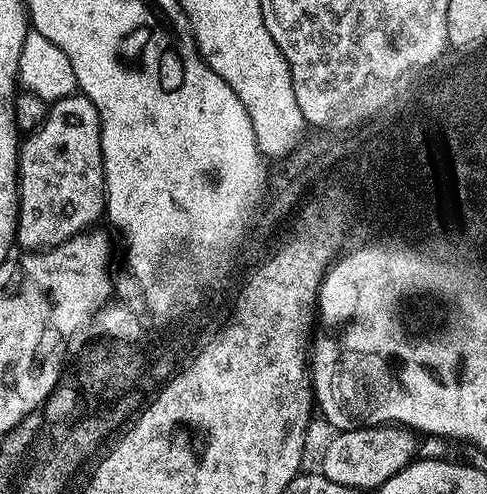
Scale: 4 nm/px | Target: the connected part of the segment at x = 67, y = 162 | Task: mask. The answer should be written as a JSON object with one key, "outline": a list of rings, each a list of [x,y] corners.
{"outline":[[[75,94],[49,105],[46,121],[33,134],[27,135],[20,144],[18,157],[17,247],[22,250],[45,250],[63,244],[77,232],[89,229],[97,216],[106,211],[106,175],[102,161],[102,127],[96,106],[87,96]]]}

